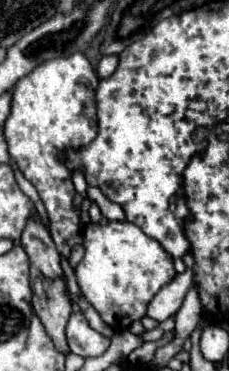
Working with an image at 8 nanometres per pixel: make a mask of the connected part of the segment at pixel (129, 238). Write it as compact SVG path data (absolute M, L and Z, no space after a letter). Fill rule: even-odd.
M128 220L108 222L104 226L88 224L82 244L86 254L74 270L76 280L84 284L86 300L114 330L126 330L132 322L140 320L156 292L176 276L172 254Z

